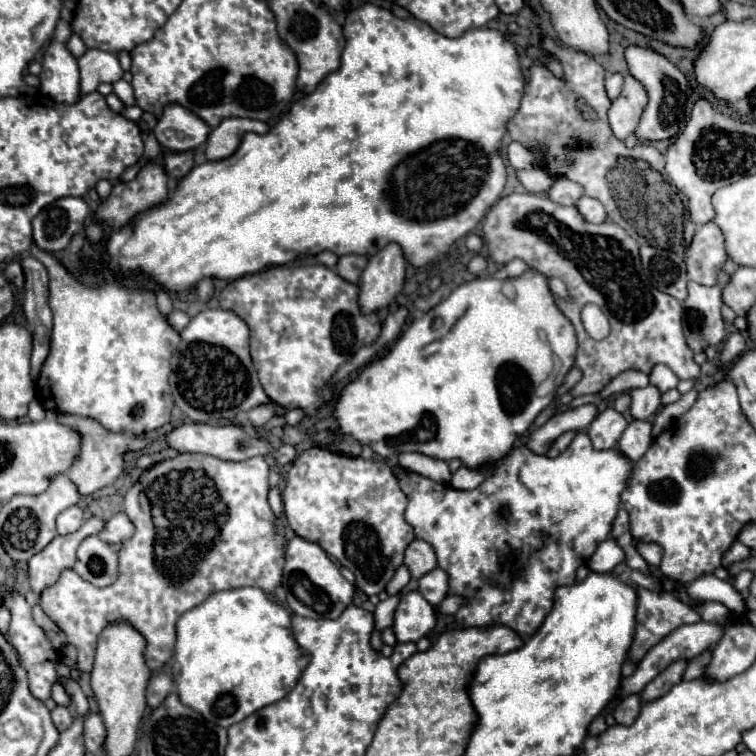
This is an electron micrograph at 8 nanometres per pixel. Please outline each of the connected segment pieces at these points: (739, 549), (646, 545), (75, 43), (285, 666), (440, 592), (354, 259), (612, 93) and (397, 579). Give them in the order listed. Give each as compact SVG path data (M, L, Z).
M735 542L735 544L731 546L731 550L725 554L723 566L727 568L727 566L731 566L731 564L735 564L735 562L745 560L745 558L749 558L749 548L747 548L745 544L741 544L741 542Z
M633 538L633 546L635 546L635 550L645 558L645 562L647 562L651 568L657 568L657 566L661 564L663 550L661 550L661 546L657 546L655 542L641 542L641 540L635 540L635 538Z
M71 34L71 38L67 40L67 50L75 56L75 58L79 58L79 56L83 56L85 54L85 50L87 50L87 46L81 42L81 38L77 38L77 34Z
M235 588L211 594L201 606L185 612L177 622L177 642L173 658L173 680L185 706L197 710L211 724L229 728L255 710L281 700L293 690L309 654L297 646L291 628L291 614L277 600L271 600L261 588Z
M435 568L427 572L423 578L419 578L419 592L433 604L439 606L447 594L449 594L449 576L441 568Z
M345 254L345 256L341 256L339 258L339 262L337 262L337 274L341 276L341 278L345 278L347 282L353 282L353 284L357 284L359 282L359 276L361 276L361 272L365 270L365 266L367 266L367 256L359 256L359 254Z
M609 74L607 80L605 80L605 88L607 88L609 98L615 100L621 94L621 88L623 88L623 76L621 74Z
M401 566L397 572L395 572L395 576L393 576L393 580L389 582L389 586L387 586L387 594L389 596L393 596L393 594L399 594L405 586L407 586L407 582L411 580L411 574L409 574L409 568L407 566Z

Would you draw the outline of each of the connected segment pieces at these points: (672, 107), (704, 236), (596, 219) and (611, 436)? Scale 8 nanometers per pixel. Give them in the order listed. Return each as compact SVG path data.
M629 46L625 50L625 58L629 64L629 74L643 82L647 94L649 94L649 104L641 116L641 122L635 130L635 136L641 142L653 142L653 140L669 140L679 134L683 120L685 120L685 100L687 100L687 78L679 68L675 68L665 56L639 48L639 46Z
M707 222L697 230L691 246L685 252L689 278L703 286L715 286L717 274L727 262L725 238L715 222Z
M583 196L579 202L577 202L577 210L583 214L583 218L587 222L593 222L593 224L601 224L607 220L607 212L603 208L601 202L597 202L595 198L589 198L589 196Z
M607 406L589 424L587 434L589 434L595 448L609 450L609 448L617 446L617 442L619 442L625 428L627 428L627 420L623 418L623 414L619 414L613 406Z

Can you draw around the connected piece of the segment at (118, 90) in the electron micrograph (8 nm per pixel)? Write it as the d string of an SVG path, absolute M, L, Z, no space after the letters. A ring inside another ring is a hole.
M123 79L117 81L113 84L113 91L126 106L136 104L133 88L129 82Z

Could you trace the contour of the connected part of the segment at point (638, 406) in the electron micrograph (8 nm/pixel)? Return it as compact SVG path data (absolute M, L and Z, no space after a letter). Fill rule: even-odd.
M649 384L645 388L635 388L629 392L633 402L631 402L631 414L637 420L651 420L661 406L661 392L657 386Z

